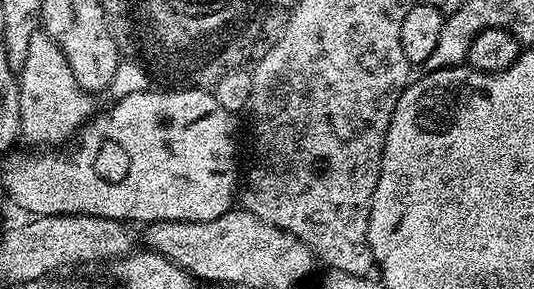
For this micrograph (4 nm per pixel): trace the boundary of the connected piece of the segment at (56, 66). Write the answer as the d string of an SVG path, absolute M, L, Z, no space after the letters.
M43 31L30 35L30 47L26 50L26 63L18 70L20 82L20 132L23 140L29 141L32 147L52 147L55 141L64 141L67 137L75 138L86 122L93 116L93 94L87 93L74 79L74 71L70 71L70 63L66 63L66 55L58 47L56 40Z

